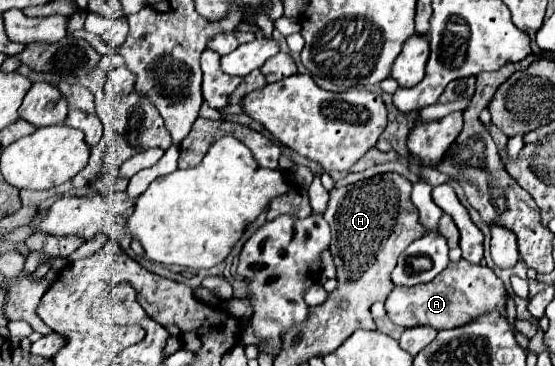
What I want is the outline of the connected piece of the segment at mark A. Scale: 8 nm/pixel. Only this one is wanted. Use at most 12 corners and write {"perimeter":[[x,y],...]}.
{"perimeter":[[462,258],[428,284],[396,286],[386,312],[404,328],[506,318],[492,268]]}

